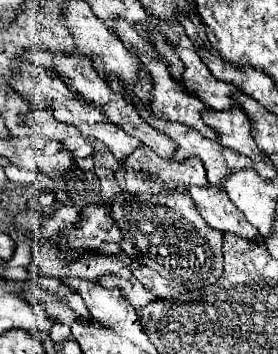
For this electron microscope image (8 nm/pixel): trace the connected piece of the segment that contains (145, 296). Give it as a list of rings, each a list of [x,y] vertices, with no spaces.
[[[111,274],[109,278],[99,278],[99,282],[105,286],[105,288],[121,288],[125,292],[125,298],[127,302],[135,308],[135,310],[141,310],[143,306],[147,306],[149,302],[157,300],[137,278],[119,278],[115,274]]]

